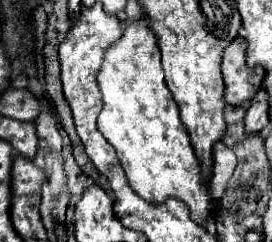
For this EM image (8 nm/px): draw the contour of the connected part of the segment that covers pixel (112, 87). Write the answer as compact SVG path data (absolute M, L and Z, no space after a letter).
M147 16L127 24L123 36L107 48L97 74L97 84L103 94L103 110L97 118L97 126L117 150L129 184L141 198L155 204L167 198L183 200L191 210L191 218L203 226L213 210L213 200L209 188L203 186L199 160L179 120L179 108L163 80L161 64L159 44L155 44L155 32L151 32Z

